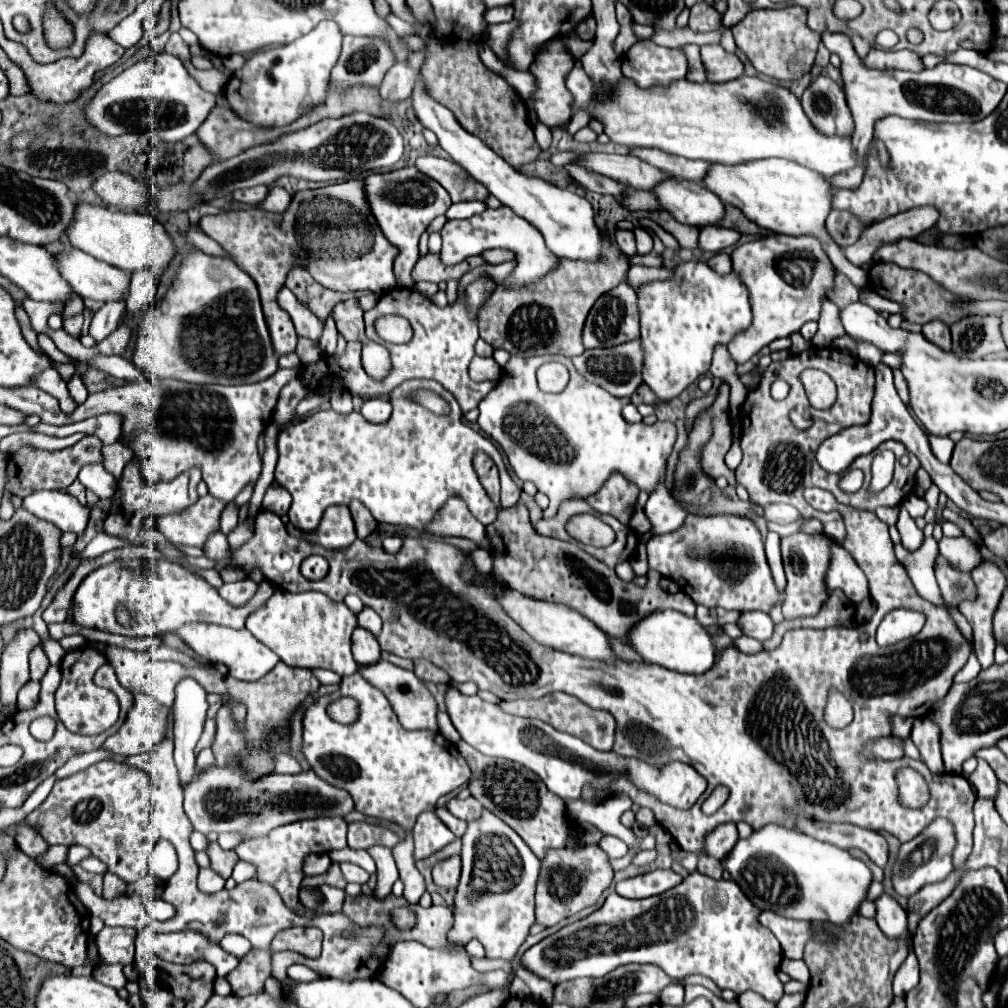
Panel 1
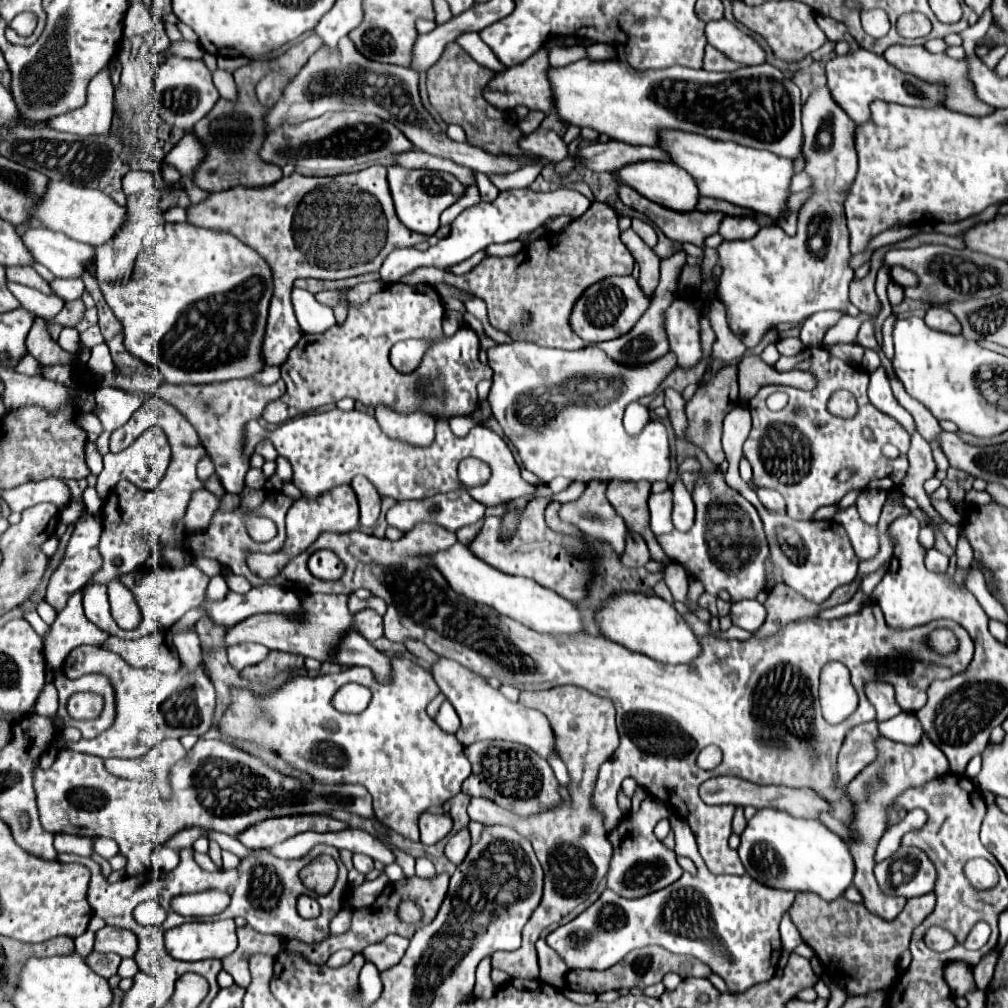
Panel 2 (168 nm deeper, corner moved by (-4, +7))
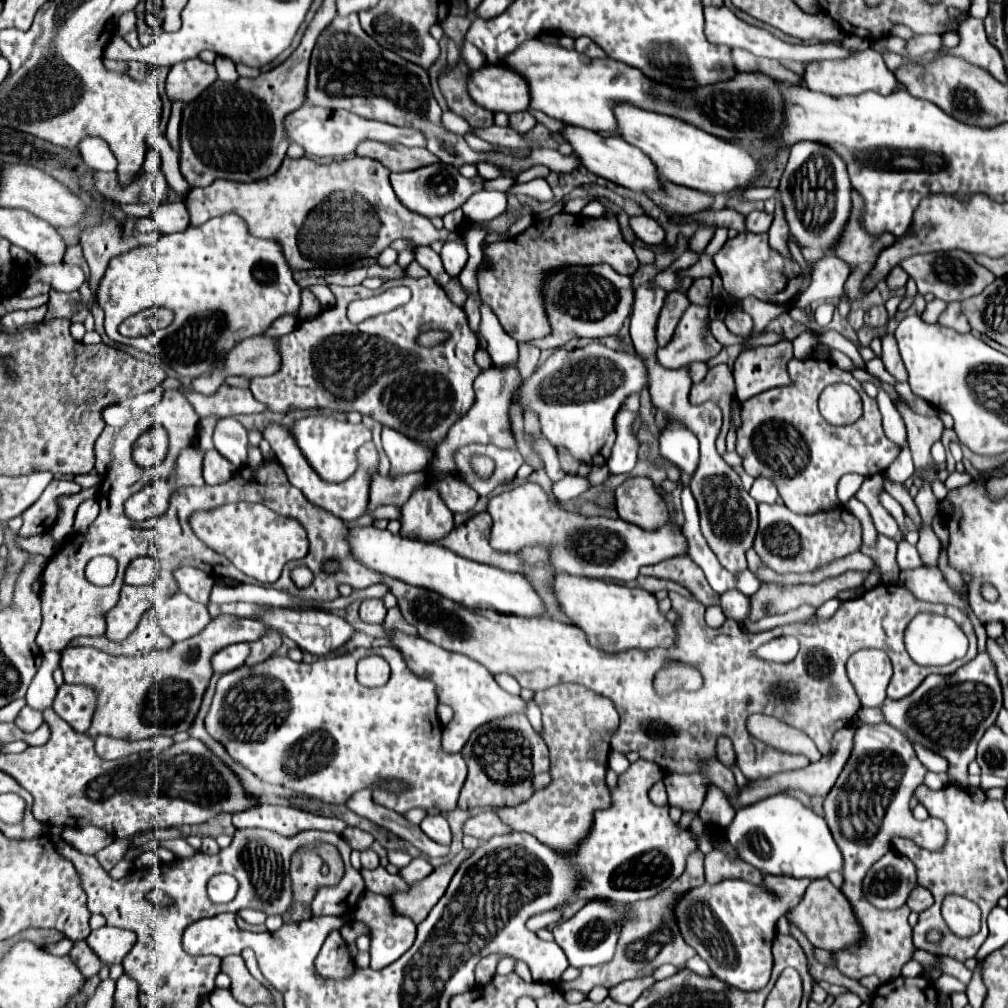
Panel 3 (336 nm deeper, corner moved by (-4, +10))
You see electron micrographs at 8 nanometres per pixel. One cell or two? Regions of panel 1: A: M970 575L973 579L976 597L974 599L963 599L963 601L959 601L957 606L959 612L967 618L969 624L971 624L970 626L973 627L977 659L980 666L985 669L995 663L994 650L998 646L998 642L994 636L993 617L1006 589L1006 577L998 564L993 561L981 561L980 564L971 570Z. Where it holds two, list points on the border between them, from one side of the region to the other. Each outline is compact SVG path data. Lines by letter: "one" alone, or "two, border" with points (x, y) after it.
A: one

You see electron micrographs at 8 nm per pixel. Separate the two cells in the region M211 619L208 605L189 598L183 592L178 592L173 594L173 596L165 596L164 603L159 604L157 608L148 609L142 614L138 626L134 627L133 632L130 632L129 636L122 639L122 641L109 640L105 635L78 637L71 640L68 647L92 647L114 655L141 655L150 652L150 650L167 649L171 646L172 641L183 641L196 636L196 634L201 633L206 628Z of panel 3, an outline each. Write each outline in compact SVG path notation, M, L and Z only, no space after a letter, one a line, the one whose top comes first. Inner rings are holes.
M183 592L165 596L164 603L156 608L156 620L160 630L174 642L201 633L211 619L208 605L189 598Z
M151 608L141 615L138 626L122 641L109 640L105 635L78 637L71 640L68 647L92 647L108 654L134 656L150 650L167 649L171 643L171 638L166 637L158 626L156 608Z

